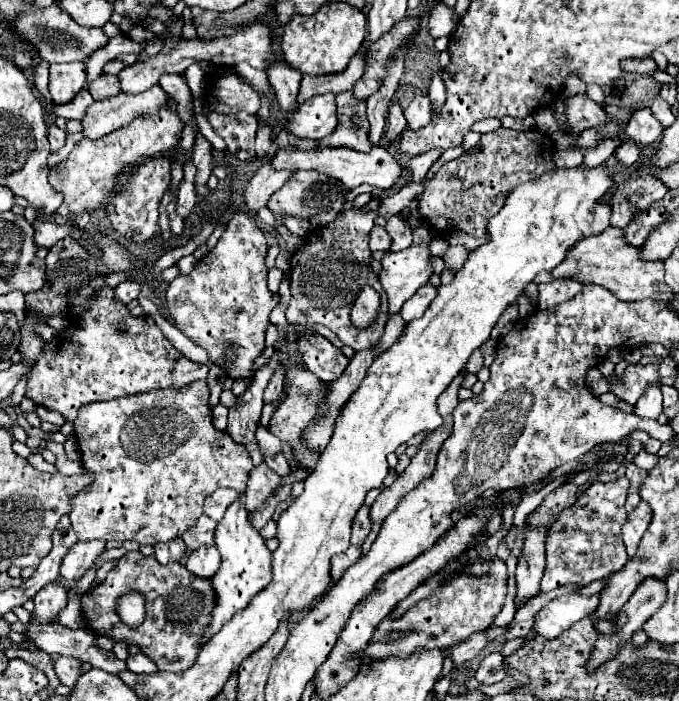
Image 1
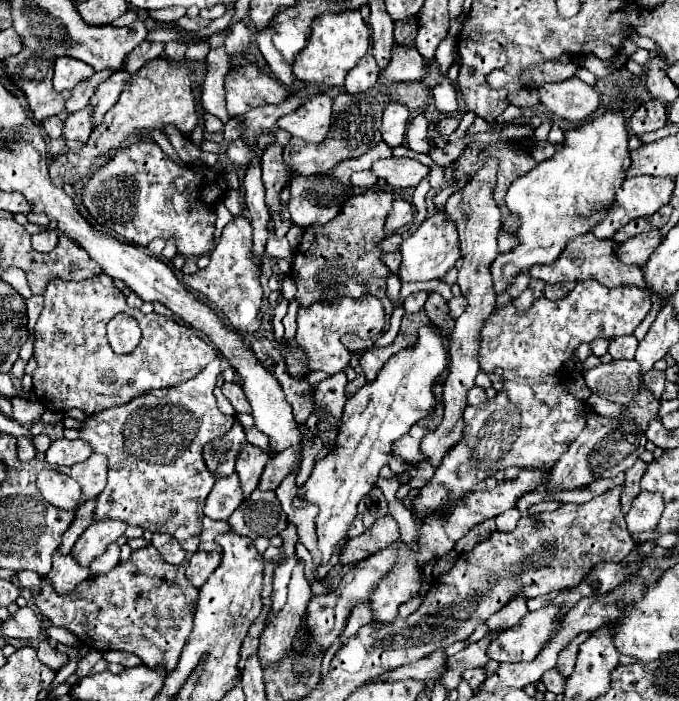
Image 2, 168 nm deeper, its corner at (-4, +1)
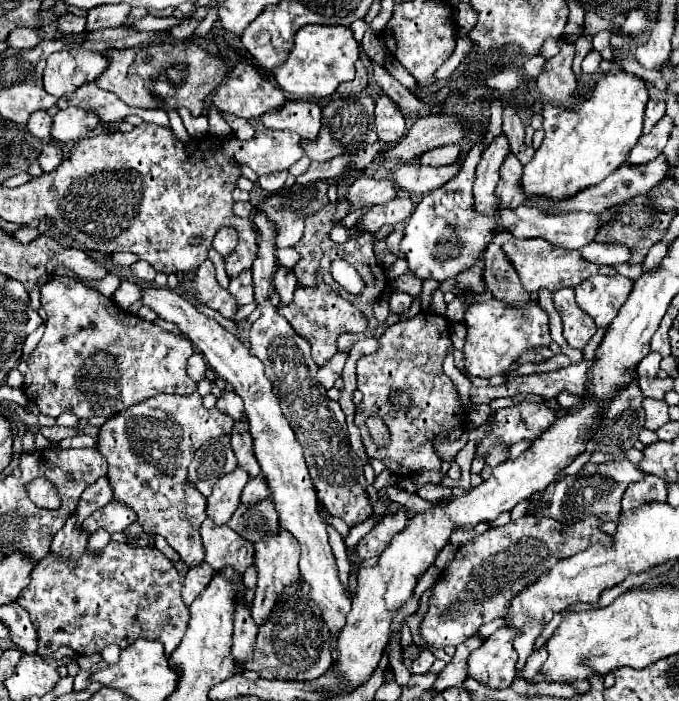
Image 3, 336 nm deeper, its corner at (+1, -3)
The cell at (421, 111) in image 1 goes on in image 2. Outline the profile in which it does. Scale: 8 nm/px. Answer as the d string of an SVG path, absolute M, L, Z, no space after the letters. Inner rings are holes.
M418 114L410 126L408 126L408 148L412 148L414 152L420 154L430 154L430 138L428 138L428 122L424 118L424 114Z

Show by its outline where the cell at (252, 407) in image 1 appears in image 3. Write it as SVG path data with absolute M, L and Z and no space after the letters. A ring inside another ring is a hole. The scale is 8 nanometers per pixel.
M223 434L217 438L217 442L205 442L195 452L195 458L189 466L189 482L195 484L203 496L209 496L215 482L235 468L237 458L231 450L231 434Z

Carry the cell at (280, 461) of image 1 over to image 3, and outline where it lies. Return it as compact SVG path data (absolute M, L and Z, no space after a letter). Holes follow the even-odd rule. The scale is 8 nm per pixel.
M223 392L223 396L217 400L217 408L223 414L229 414L235 422L241 422L241 418L245 418L241 398L235 398L235 394L231 394L231 392Z

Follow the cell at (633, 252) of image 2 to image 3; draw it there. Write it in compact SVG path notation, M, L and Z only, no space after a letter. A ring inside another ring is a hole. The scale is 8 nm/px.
M591 242L589 246L581 248L581 254L589 258L589 262L597 264L623 264L631 260L631 250L625 244L603 244L603 242Z

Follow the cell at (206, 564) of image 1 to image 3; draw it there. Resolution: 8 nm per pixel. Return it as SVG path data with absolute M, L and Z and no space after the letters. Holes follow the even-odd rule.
M203 562L203 564L199 564L199 566L195 566L195 568L191 568L189 572L187 572L187 576L185 576L185 582L183 582L183 602L189 606L201 592L203 592L203 588L209 584L209 580L213 578L213 568L207 564L207 562Z

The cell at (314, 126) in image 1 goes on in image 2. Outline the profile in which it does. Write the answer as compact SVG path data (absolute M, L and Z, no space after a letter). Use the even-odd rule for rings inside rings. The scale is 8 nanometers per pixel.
M316 94L310 102L304 102L294 114L278 118L278 128L298 136L306 142L318 144L326 138L332 120L332 98L326 94Z

